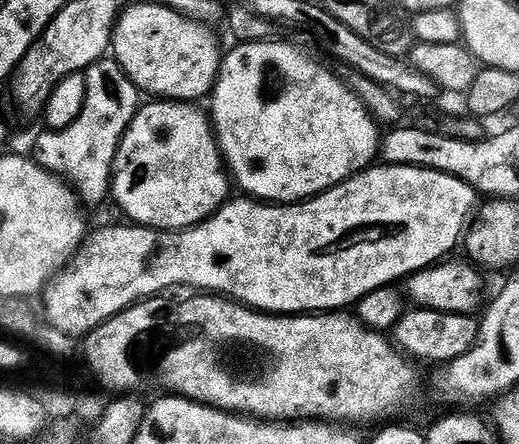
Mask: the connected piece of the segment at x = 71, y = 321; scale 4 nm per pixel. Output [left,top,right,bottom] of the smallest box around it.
[46,164,476,338]

